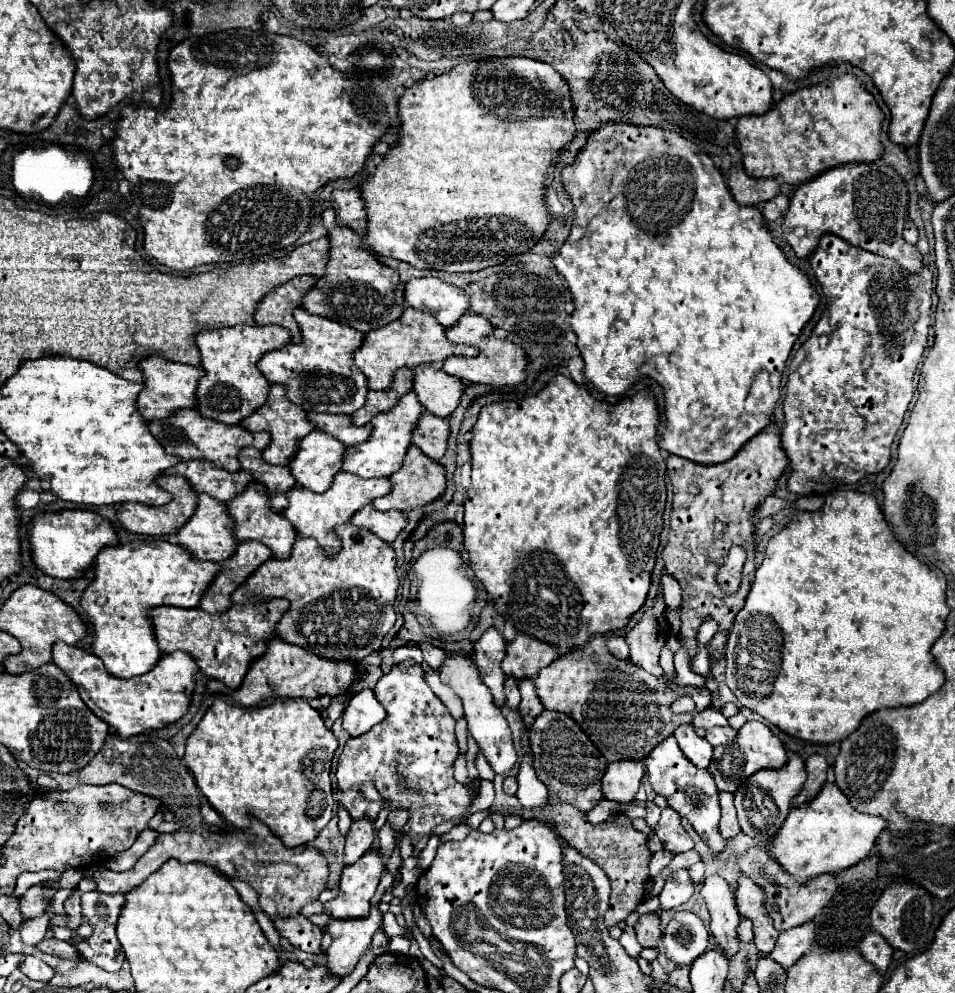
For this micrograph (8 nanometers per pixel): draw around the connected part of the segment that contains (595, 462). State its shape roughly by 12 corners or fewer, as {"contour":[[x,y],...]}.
{"contour":[[654,391],[484,405],[470,569],[560,655],[646,599]]}

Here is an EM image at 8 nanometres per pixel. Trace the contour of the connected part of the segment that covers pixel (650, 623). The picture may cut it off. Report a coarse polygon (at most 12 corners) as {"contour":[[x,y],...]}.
{"contour":[[662,591],[626,633],[632,663],[654,677],[668,639]]}

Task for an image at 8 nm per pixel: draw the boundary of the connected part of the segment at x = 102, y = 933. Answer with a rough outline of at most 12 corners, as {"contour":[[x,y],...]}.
{"contour":[[80,893],[92,935],[70,939],[86,961],[120,971],[122,893]]}

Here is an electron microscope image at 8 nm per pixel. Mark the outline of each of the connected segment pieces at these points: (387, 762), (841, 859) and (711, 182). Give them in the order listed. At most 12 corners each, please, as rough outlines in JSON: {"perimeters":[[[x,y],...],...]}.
{"perimeters":[[[412,659],[374,693],[388,715],[346,741],[352,819],[410,811],[418,843],[476,799],[454,779],[456,721]],[[836,783],[792,807],[774,857],[798,881],[870,855],[886,821]],[[710,155],[622,167],[552,255],[584,375],[728,461],[820,295]]]}

